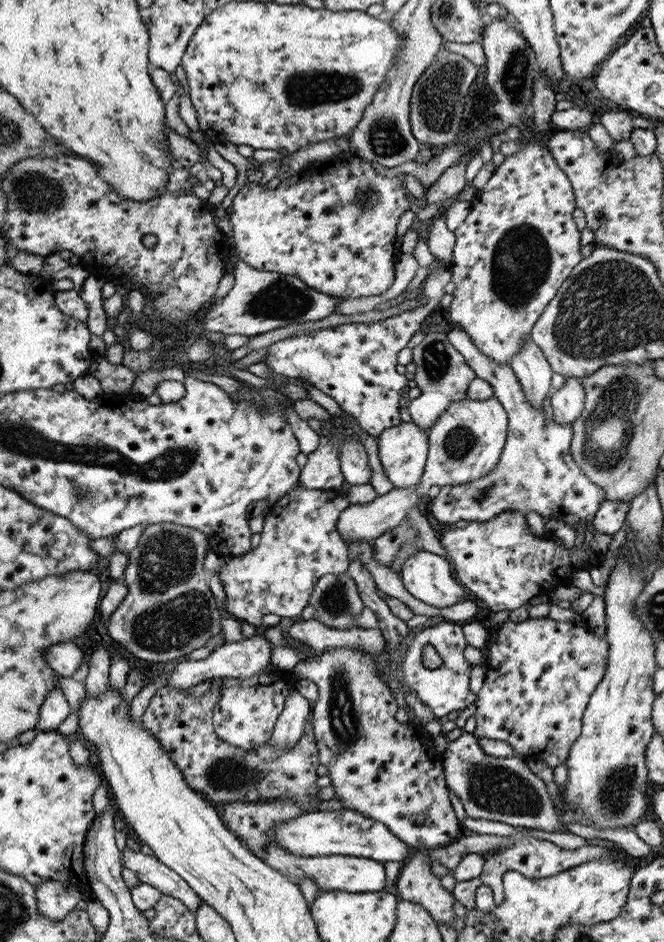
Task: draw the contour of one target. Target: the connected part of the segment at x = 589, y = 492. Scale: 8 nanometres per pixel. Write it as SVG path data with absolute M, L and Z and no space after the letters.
M451 327L445 334L451 346L471 367L477 378L491 385L492 395L505 409L508 425L506 439L496 465L485 475L462 485L447 485L432 499L424 514L435 526L453 526L458 520L485 522L504 510L516 510L525 515L534 510L542 518L561 520L573 528L577 539L588 534L582 524L589 524L604 501L604 490L593 484L572 459L570 442L572 428L569 423L557 424L552 419L545 424L543 409L526 403L521 385L508 364L495 364L485 358L472 340L459 327Z

